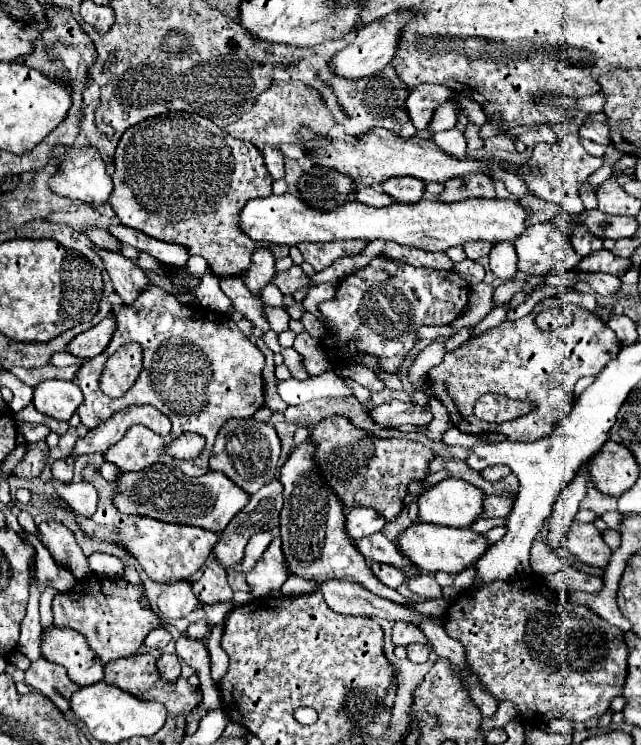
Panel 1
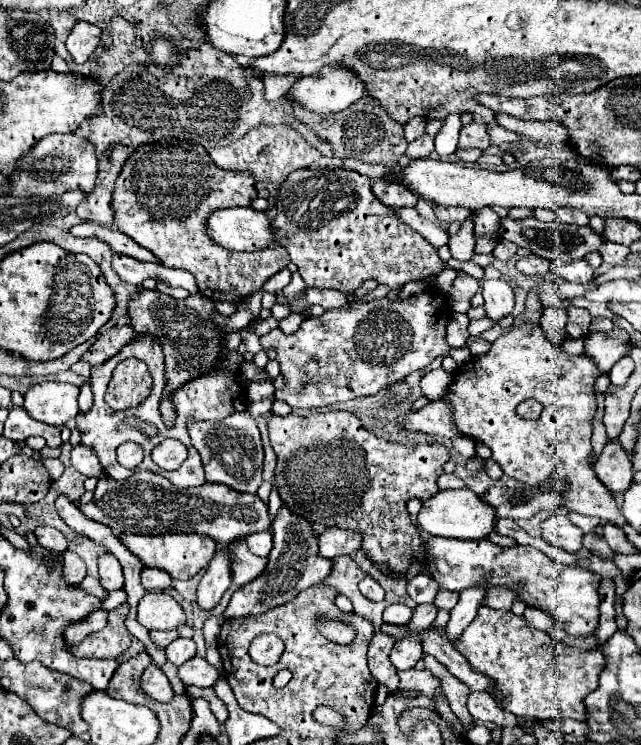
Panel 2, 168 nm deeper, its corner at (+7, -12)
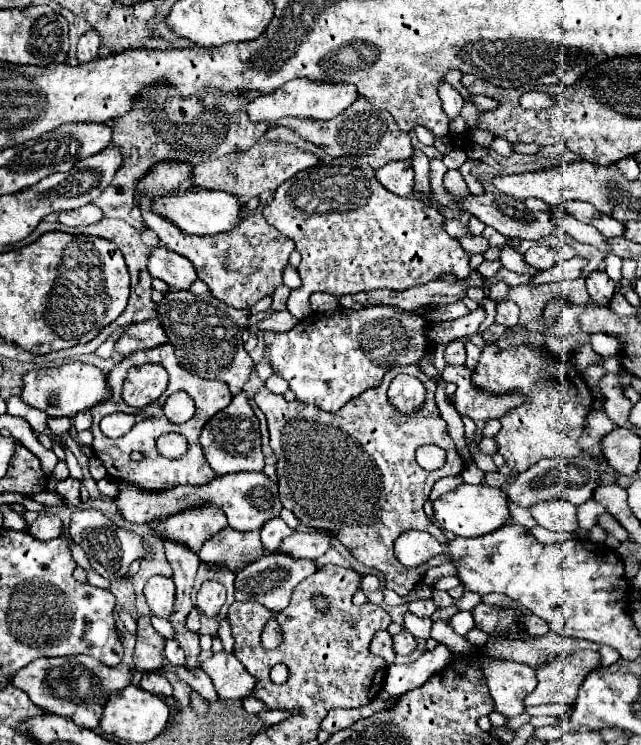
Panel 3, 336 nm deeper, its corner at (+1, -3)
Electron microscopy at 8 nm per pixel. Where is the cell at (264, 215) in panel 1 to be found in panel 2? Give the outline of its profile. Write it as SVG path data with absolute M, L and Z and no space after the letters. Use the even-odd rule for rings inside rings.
M221 208L207 218L207 236L227 248L253 252L267 248L273 240L273 228L265 212L247 208Z

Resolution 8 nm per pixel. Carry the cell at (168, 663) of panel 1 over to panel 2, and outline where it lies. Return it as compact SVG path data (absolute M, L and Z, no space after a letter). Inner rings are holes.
M149 664L149 668L145 668L141 676L141 688L147 696L151 696L157 702L169 702L173 698L173 690L167 676L155 664Z

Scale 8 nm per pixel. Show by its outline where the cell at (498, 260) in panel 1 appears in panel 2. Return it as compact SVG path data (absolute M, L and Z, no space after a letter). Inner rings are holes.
M485 280L483 282L485 312L493 322L509 316L513 310L513 290L505 280Z

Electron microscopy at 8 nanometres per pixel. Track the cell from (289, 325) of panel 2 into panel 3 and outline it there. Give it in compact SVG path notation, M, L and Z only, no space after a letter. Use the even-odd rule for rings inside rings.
M325 159L307 171L299 171L299 175L287 179L287 183L281 183L277 187L273 201L267 203L263 209L263 217L269 225L295 241L295 249L303 257L301 265L297 267L301 287L293 289L287 301L287 309L299 321L307 319L313 313L309 297L315 291L325 291L335 297L383 287L403 291L419 283L435 281L441 273L451 273L465 279L465 275L473 271L469 265L469 253L459 245L457 239L449 237L441 229L443 217L439 215L439 211L415 201L413 197L391 195L391 191L387 191L375 179L375 169L361 159Z

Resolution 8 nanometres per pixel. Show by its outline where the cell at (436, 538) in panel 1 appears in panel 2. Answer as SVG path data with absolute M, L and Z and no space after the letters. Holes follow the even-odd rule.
M431 538L429 548L429 574L445 590L461 592L475 586L517 586L515 594L525 606L547 610L553 618L555 628L569 636L593 636L599 626L599 584L601 576L589 572L579 564L561 564L551 560L547 554L531 546L503 548L491 540L455 540L455 538Z

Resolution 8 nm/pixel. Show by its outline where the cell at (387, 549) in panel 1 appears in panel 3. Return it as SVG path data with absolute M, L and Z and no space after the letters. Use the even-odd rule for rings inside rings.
M451 575L451 577L441 577L441 579L437 579L437 581L433 583L433 589L449 591L449 589L453 589L453 587L457 587L457 585L461 585L461 581L459 581L455 575Z

